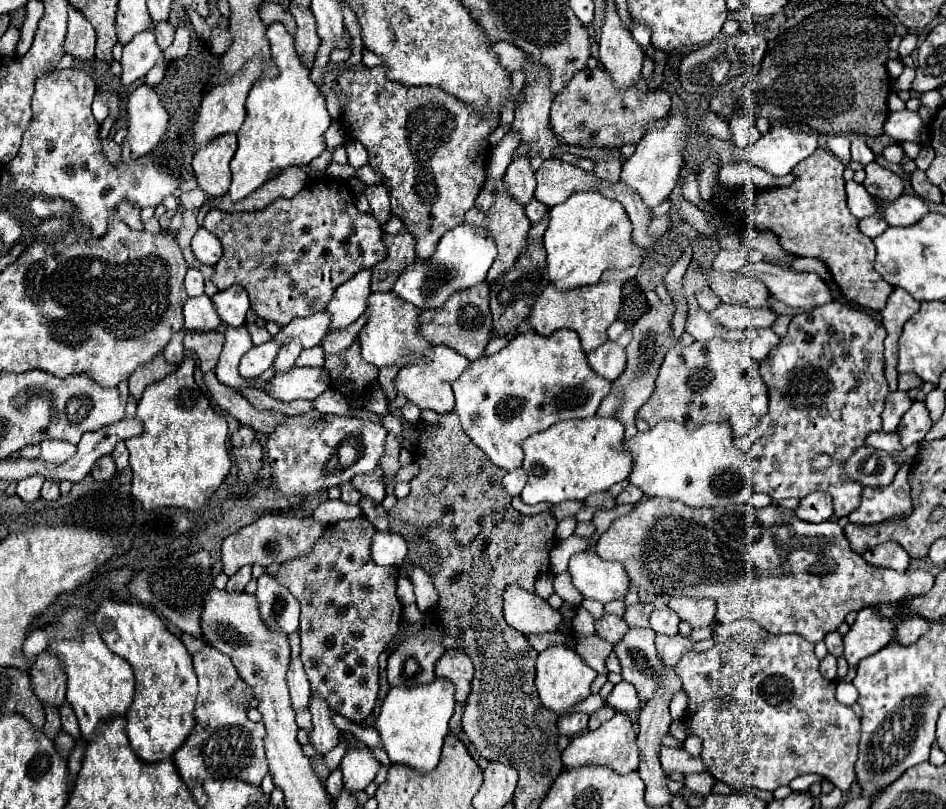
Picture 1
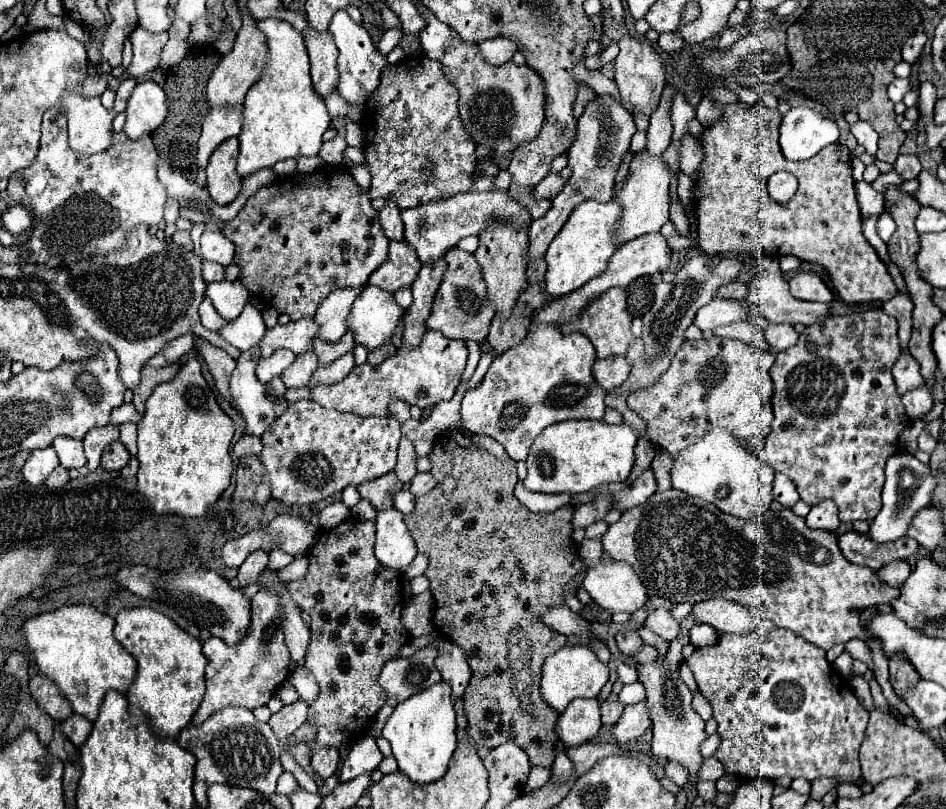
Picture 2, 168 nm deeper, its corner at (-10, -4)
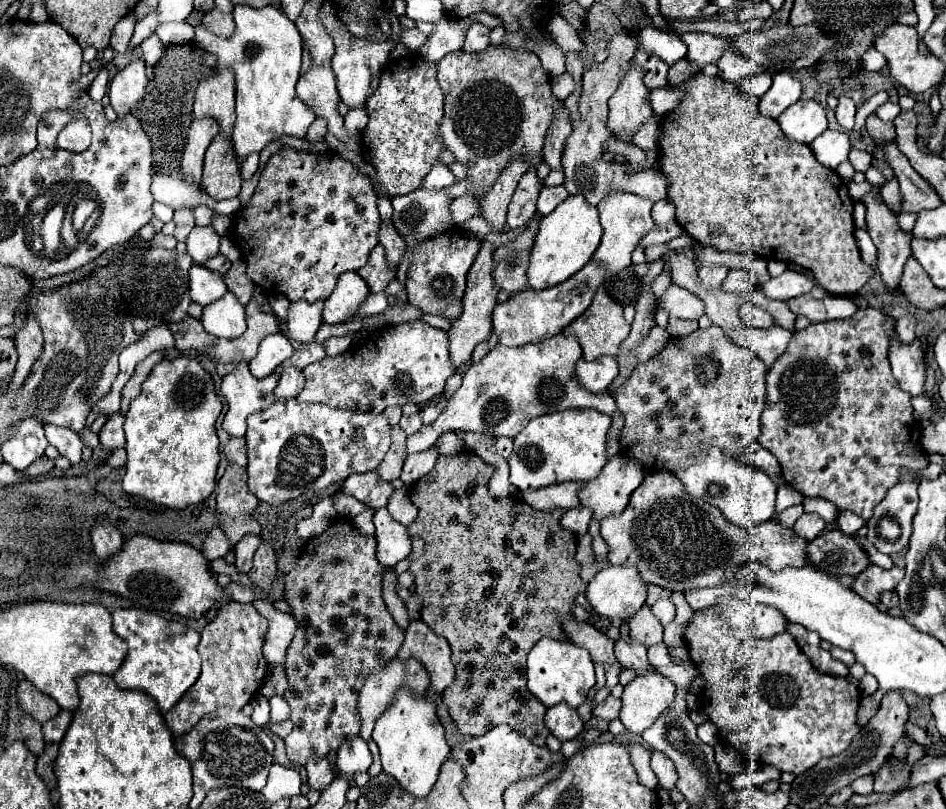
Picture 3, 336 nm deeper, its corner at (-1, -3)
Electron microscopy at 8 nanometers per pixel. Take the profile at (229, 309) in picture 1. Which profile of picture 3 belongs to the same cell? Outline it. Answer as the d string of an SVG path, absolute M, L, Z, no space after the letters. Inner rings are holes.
M194 263L188 271L188 291L190 291L192 301L200 305L208 305L224 295L226 283L222 275L206 269L204 265Z

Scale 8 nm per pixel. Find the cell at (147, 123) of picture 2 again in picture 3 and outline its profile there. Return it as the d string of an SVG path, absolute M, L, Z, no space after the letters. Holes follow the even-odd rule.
M132 49L130 63L112 77L108 95L110 95L110 105L118 111L118 117L130 113L136 107L136 103L144 97L148 85L144 67L146 67L144 59L140 59Z

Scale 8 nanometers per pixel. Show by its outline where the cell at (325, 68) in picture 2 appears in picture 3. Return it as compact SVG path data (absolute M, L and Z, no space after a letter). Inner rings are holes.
M330 65L322 67L310 67L308 73L298 79L296 85L298 97L314 111L316 117L324 117L328 121L328 131L334 133L338 139L346 143L346 149L342 151L342 157L352 161L363 174L374 177L374 168L367 163L360 163L360 141L350 137L350 133L344 129L344 119L338 115L338 91L336 91L336 79L330 69Z

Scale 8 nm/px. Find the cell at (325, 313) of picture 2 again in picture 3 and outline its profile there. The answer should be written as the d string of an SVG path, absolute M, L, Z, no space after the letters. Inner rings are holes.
M300 299L290 303L288 319L280 323L280 329L292 341L312 343L320 325L322 325L322 301L308 303Z

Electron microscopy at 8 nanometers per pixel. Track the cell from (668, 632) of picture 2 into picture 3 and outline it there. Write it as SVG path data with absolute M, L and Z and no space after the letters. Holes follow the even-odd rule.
M642 607L630 621L628 621L628 627L630 627L630 639L634 641L640 641L642 645L650 647L650 645L656 645L662 641L662 623L654 617L652 609L650 607Z

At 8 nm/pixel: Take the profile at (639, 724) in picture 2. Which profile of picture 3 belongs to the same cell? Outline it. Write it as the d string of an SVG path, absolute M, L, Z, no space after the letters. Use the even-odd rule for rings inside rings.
M656 669L638 675L624 687L620 721L632 733L648 729L658 715L672 705L676 697L676 685Z

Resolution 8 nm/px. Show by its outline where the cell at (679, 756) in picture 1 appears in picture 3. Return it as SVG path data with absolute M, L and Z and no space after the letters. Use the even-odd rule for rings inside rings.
M652 751L652 769L658 777L658 785L664 787L664 789L674 789L676 787L676 781L678 781L678 773L676 773L676 767L674 763L660 751Z

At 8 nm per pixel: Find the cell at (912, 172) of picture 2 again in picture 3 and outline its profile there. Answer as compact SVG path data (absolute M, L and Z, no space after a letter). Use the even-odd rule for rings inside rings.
M896 177L890 179L886 185L882 185L882 197L884 197L886 205L892 207L894 213L898 215L898 213L900 213L900 199L902 199L902 197L900 197L900 187L898 187Z

